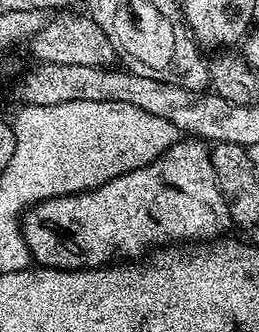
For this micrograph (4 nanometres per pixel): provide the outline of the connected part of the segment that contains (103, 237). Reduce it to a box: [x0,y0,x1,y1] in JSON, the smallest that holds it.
[22,137,232,271]

